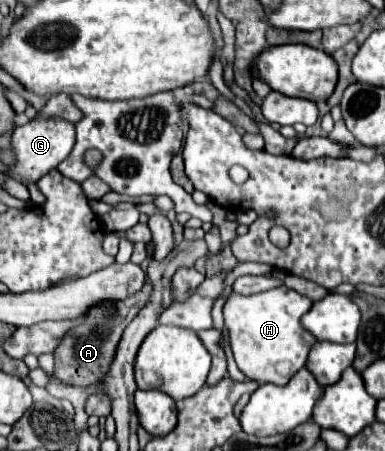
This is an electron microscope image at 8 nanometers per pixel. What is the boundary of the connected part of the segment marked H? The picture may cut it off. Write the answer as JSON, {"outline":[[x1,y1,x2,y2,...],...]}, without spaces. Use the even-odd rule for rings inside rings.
{"outline":[[276,287,276,289,268,289,262,293,254,293,254,295,238,295,232,293,226,297,224,303,224,327,228,329,228,341,230,341,230,349,232,355,236,359,238,369,244,373,246,379,256,381,256,383,274,383,274,385,286,385,292,375,304,367,310,347,316,343,316,339,306,333,300,325,300,317,312,307,312,301,288,287]]}

